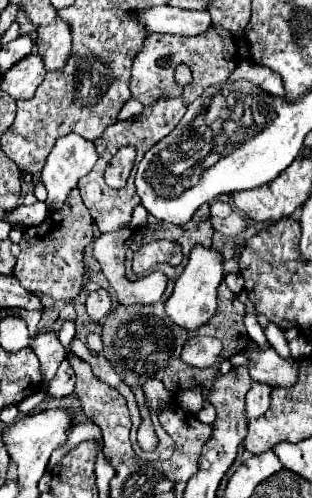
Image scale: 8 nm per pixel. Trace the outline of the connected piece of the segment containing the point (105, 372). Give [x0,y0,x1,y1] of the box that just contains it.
[73,339,141,431]

